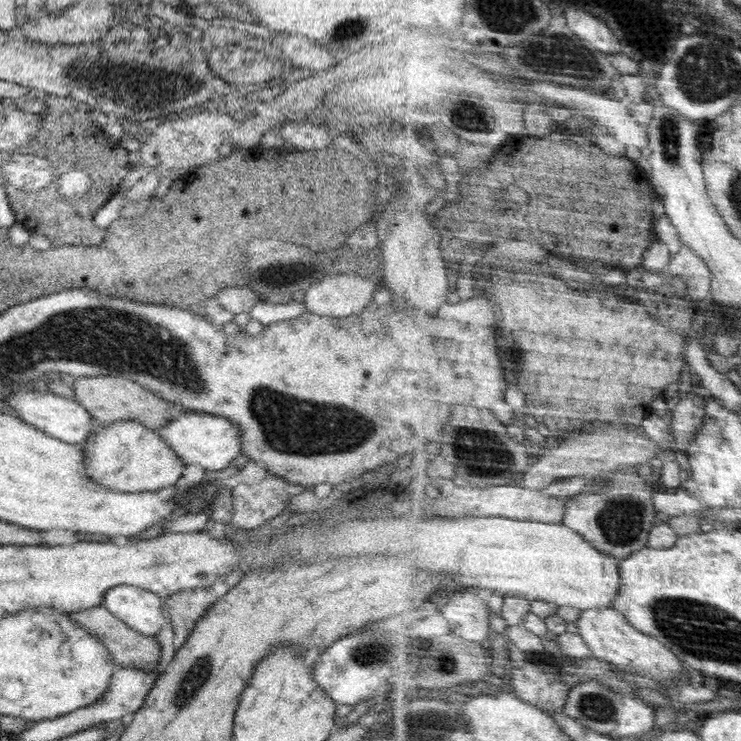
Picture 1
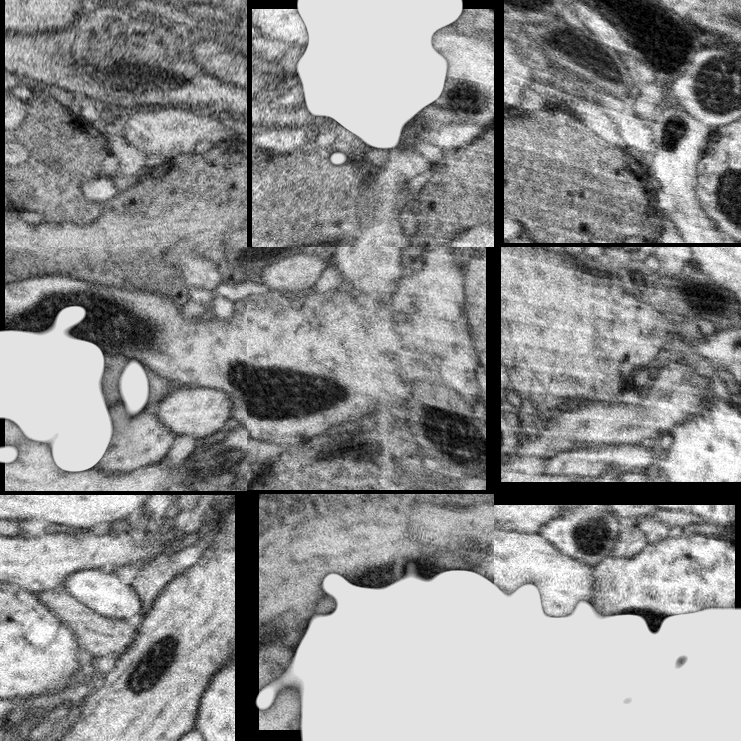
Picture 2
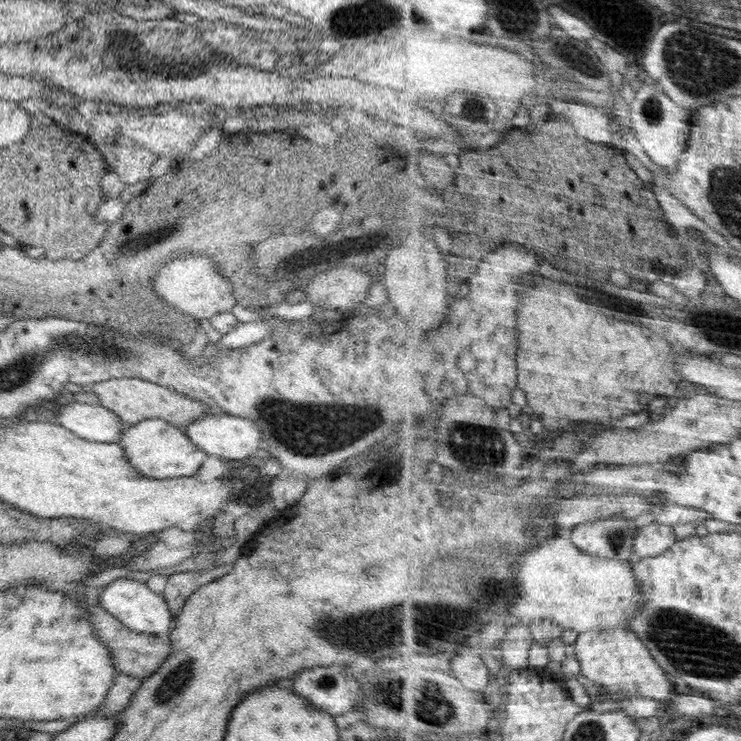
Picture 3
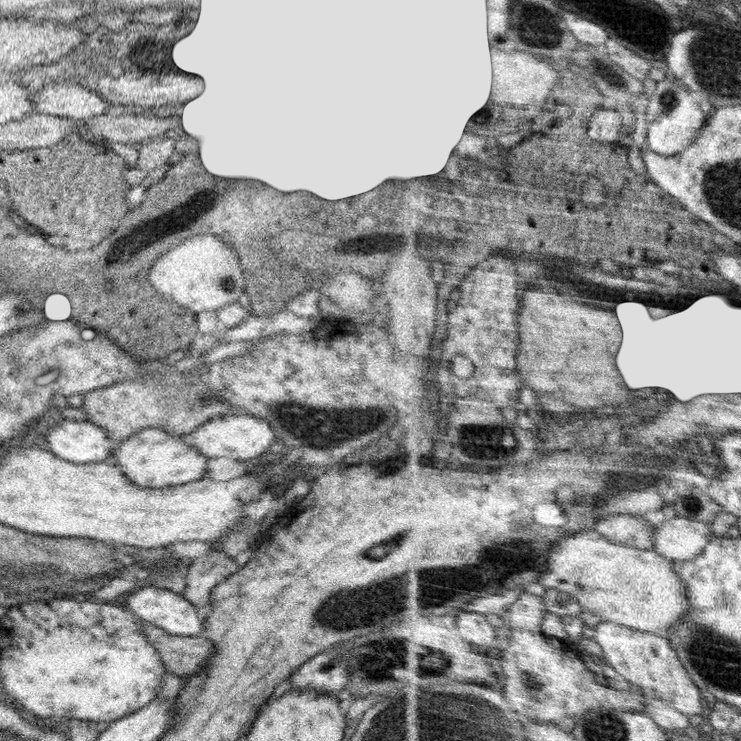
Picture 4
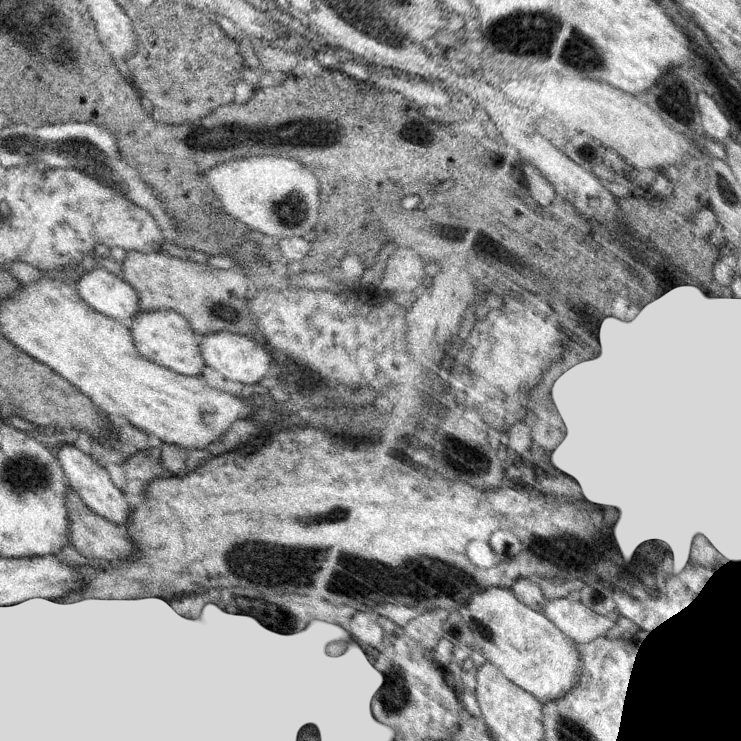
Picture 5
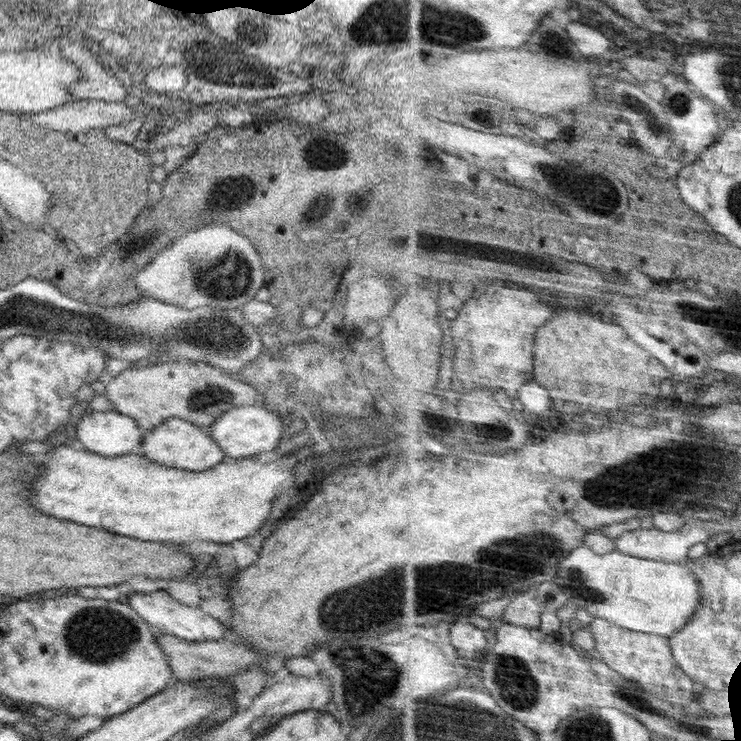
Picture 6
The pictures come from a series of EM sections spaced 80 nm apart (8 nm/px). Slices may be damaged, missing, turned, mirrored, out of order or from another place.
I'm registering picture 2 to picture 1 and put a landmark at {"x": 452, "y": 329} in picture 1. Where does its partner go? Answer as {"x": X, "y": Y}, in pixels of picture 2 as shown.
{"x": 406, "y": 303}

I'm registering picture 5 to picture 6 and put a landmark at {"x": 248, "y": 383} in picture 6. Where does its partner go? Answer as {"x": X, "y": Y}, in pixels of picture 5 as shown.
{"x": 266, "y": 316}

